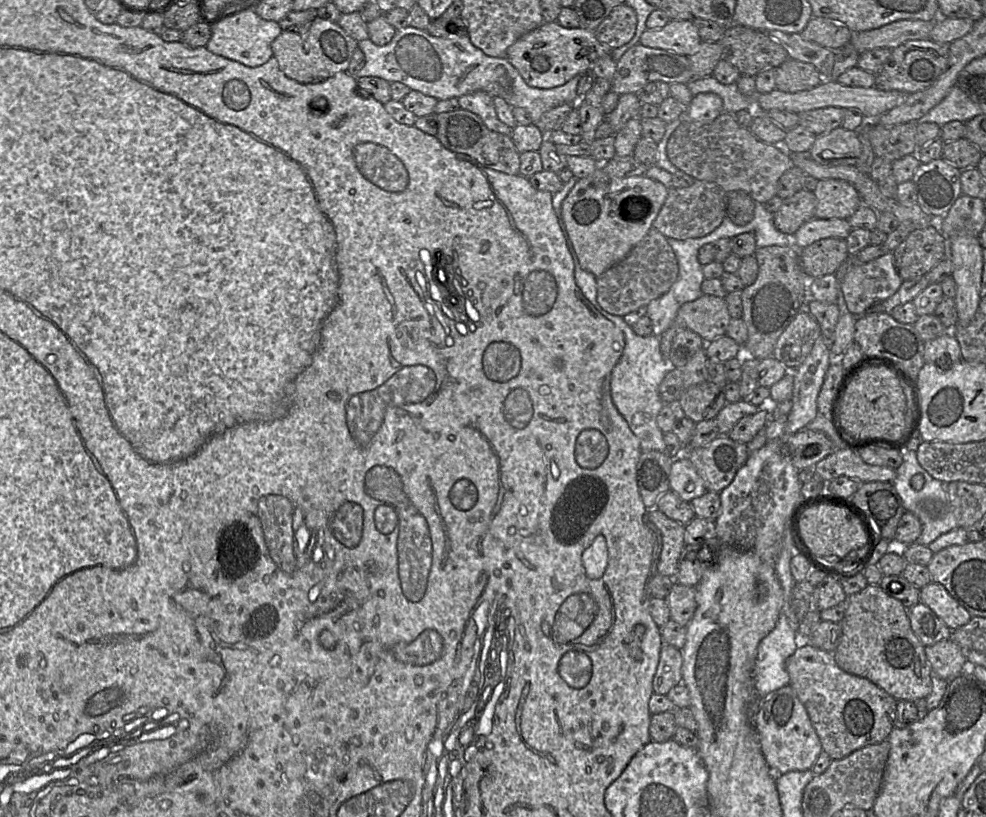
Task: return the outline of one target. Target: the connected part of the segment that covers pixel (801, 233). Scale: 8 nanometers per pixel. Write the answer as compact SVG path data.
M813 218L803 223L792 235L792 243L801 249L824 238L846 239L852 230L846 219Z

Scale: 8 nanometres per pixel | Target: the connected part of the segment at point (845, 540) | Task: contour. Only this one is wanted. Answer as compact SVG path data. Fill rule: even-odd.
M821 504L807 509L799 521L799 537L814 554L830 560L850 554L848 560L861 557L867 548L866 533L860 520L848 509L829 504Z

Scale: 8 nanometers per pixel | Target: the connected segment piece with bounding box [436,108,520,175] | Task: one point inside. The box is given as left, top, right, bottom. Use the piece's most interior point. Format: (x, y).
(461, 131)

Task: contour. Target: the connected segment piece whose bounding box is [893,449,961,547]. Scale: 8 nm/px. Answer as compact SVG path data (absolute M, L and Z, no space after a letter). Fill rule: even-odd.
M905 449L901 452L903 462L896 470L893 486L902 500L905 511L916 515L921 522L922 533L915 543L928 547L930 543L941 535L961 527L958 527L958 520L948 496L947 485L933 478L919 464L915 451ZM917 474L922 475L925 480L923 488L919 491L914 490L910 484L911 478Z

